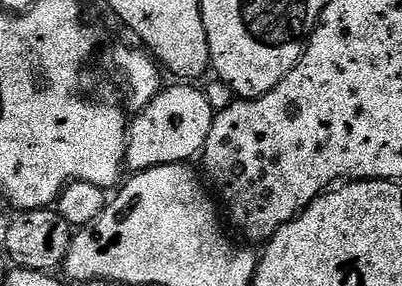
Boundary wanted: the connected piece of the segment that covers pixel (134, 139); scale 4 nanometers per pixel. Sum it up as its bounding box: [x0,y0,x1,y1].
[125,84,216,172]

